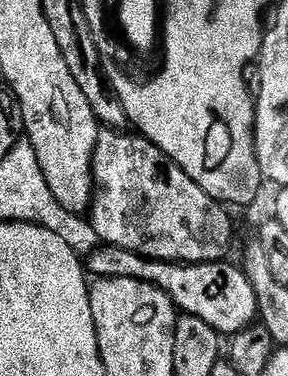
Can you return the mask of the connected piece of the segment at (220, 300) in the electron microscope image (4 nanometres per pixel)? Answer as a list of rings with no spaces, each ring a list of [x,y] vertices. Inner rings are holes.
[[[102,244],[84,256],[84,267],[91,277],[100,280],[136,278],[140,282],[148,282],[164,294],[168,294],[168,298],[179,313],[200,318],[227,337],[235,336],[237,332],[250,327],[258,320],[256,294],[252,294],[252,286],[242,273],[241,267],[237,263],[230,263],[173,264],[163,260],[149,260],[140,254],[132,254],[130,250],[120,250],[111,244]]]

